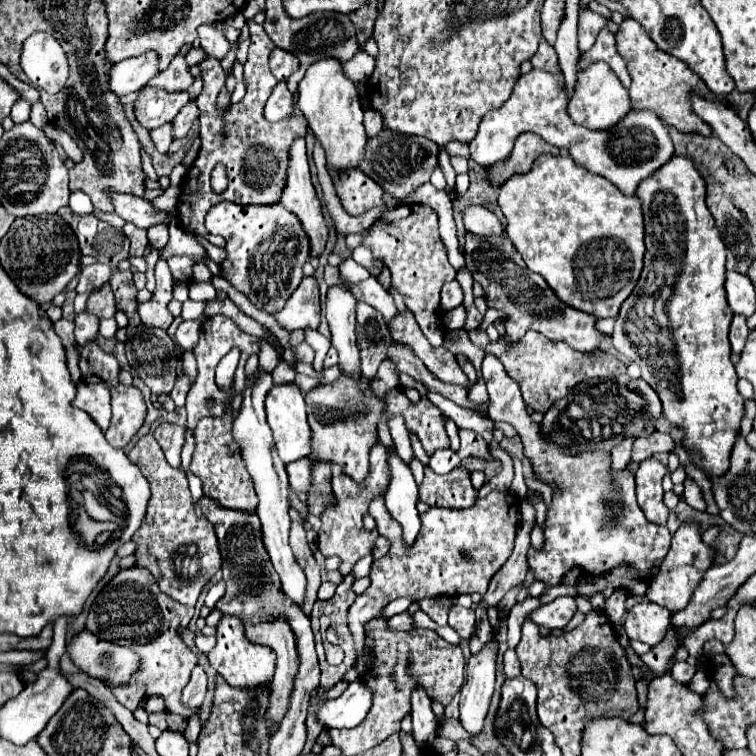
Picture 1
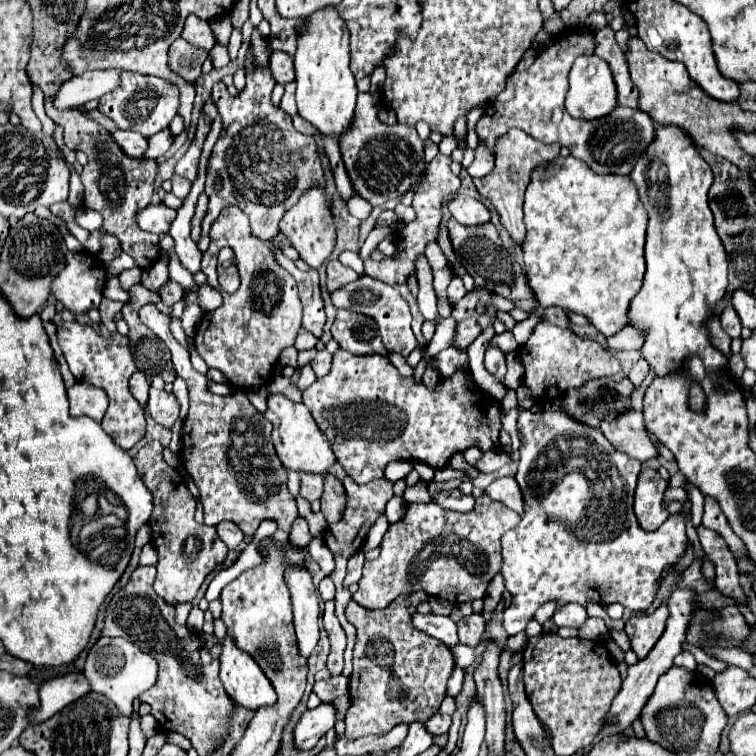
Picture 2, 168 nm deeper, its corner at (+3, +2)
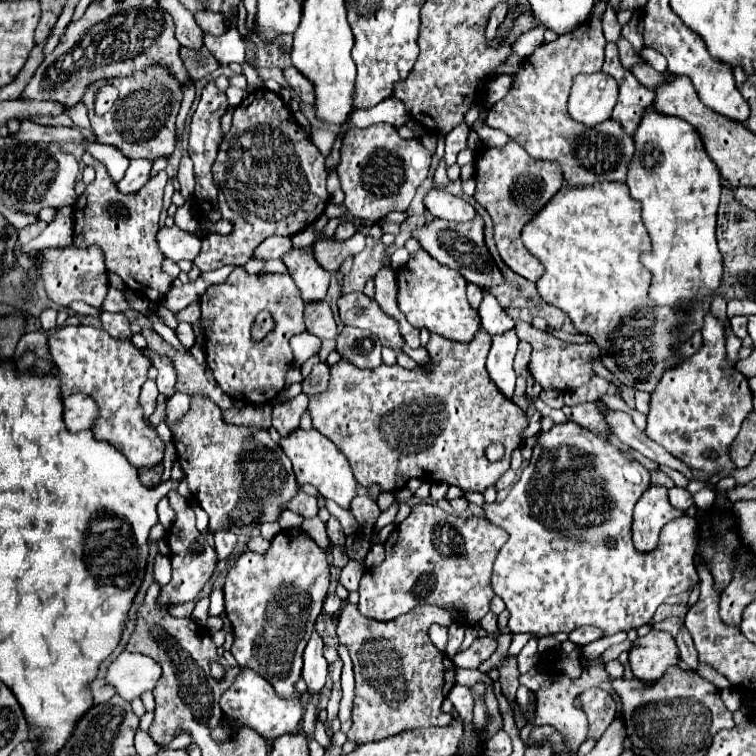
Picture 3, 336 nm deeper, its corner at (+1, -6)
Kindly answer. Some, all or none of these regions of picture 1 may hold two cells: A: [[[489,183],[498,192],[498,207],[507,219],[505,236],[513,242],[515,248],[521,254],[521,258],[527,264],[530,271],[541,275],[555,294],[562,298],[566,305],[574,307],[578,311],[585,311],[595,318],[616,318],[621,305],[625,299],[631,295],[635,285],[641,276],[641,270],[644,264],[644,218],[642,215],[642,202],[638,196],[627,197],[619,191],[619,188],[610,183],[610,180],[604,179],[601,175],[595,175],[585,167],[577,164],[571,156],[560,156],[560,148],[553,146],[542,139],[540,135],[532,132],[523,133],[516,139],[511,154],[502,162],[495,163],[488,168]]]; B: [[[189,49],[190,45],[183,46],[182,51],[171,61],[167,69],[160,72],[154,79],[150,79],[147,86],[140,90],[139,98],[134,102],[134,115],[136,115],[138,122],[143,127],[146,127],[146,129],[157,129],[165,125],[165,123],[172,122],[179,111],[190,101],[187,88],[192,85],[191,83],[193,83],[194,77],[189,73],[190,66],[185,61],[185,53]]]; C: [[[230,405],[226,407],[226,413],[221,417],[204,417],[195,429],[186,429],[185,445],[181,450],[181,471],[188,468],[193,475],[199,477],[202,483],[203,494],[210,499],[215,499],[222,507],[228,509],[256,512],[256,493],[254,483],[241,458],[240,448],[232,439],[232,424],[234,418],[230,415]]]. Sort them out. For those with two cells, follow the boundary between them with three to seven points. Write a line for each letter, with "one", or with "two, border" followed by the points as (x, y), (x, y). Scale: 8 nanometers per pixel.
A: two, border (559, 156), (544, 151), (534, 159), (528, 170), (513, 172), (495, 189)
B: two, border (147, 86), (167, 91), (186, 90)
C: two, border (194, 430), (193, 438), (195, 445), (191, 455), (190, 468)

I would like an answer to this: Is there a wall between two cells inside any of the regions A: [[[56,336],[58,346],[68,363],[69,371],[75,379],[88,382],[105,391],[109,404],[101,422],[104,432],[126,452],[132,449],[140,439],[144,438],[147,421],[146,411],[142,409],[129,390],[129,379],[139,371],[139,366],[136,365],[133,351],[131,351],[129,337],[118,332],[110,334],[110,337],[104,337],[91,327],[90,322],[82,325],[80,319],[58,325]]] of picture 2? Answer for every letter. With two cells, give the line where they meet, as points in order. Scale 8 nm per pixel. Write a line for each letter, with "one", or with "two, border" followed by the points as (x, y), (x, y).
A: one

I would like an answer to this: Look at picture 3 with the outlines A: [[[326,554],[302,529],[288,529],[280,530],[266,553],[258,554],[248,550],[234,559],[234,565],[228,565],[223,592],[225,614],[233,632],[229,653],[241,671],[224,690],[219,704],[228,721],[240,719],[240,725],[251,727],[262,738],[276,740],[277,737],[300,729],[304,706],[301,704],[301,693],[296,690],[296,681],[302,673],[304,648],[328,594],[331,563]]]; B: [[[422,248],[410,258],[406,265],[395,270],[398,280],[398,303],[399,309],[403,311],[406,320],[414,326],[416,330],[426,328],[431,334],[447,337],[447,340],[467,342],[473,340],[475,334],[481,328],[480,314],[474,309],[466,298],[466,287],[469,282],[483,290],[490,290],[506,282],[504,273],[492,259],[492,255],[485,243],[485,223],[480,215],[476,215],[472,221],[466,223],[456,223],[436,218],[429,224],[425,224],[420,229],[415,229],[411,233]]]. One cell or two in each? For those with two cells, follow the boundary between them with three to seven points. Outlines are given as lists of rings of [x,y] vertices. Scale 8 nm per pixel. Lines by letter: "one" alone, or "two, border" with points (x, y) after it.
A: two, border (241, 668), (247, 666), (257, 674), (260, 674), (282, 698), (300, 698)
B: two, border (421, 249), (423, 248), (432, 257), (457, 270), (468, 282)

